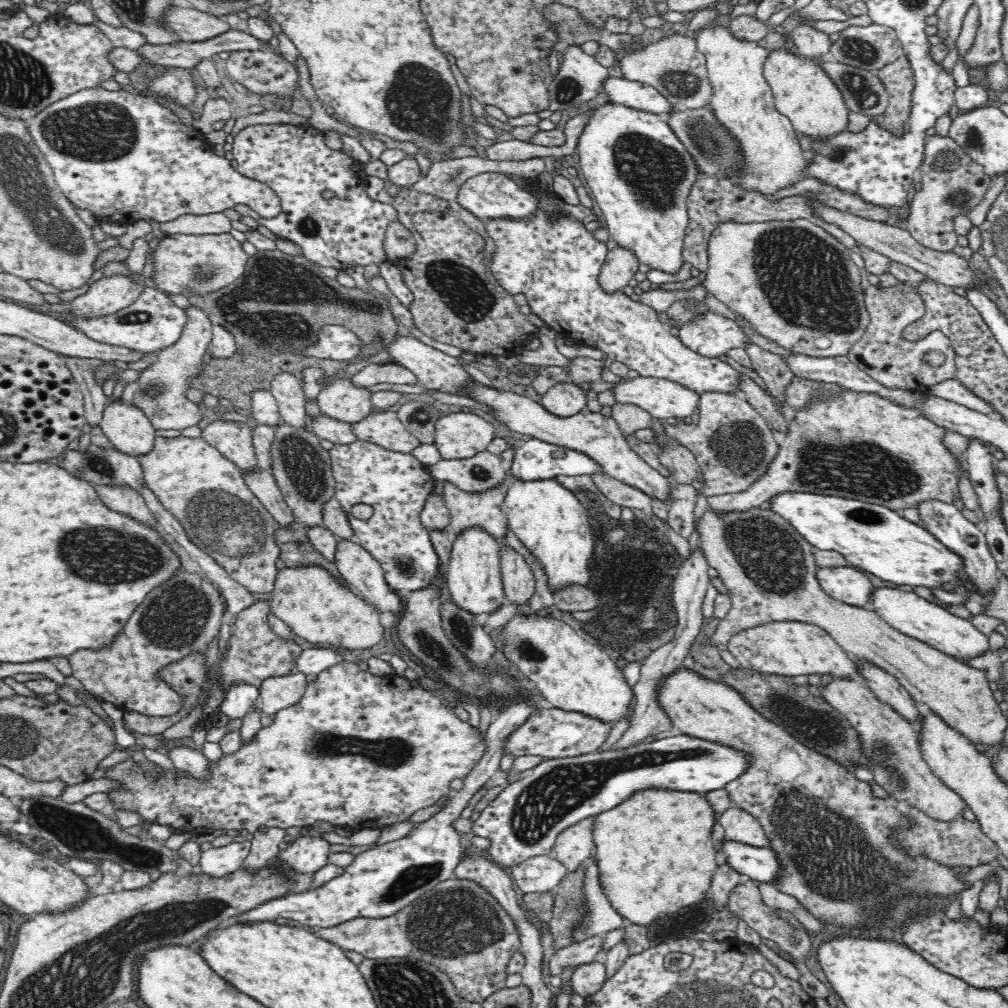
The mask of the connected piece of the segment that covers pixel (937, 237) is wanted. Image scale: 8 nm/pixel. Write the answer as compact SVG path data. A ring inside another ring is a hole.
M948 135L927 136L923 154L923 162L918 170L922 187L910 195L912 201L909 202L911 205L906 229L926 248L950 252L957 245L958 238L954 219L958 215L966 216L982 202L992 177Z

